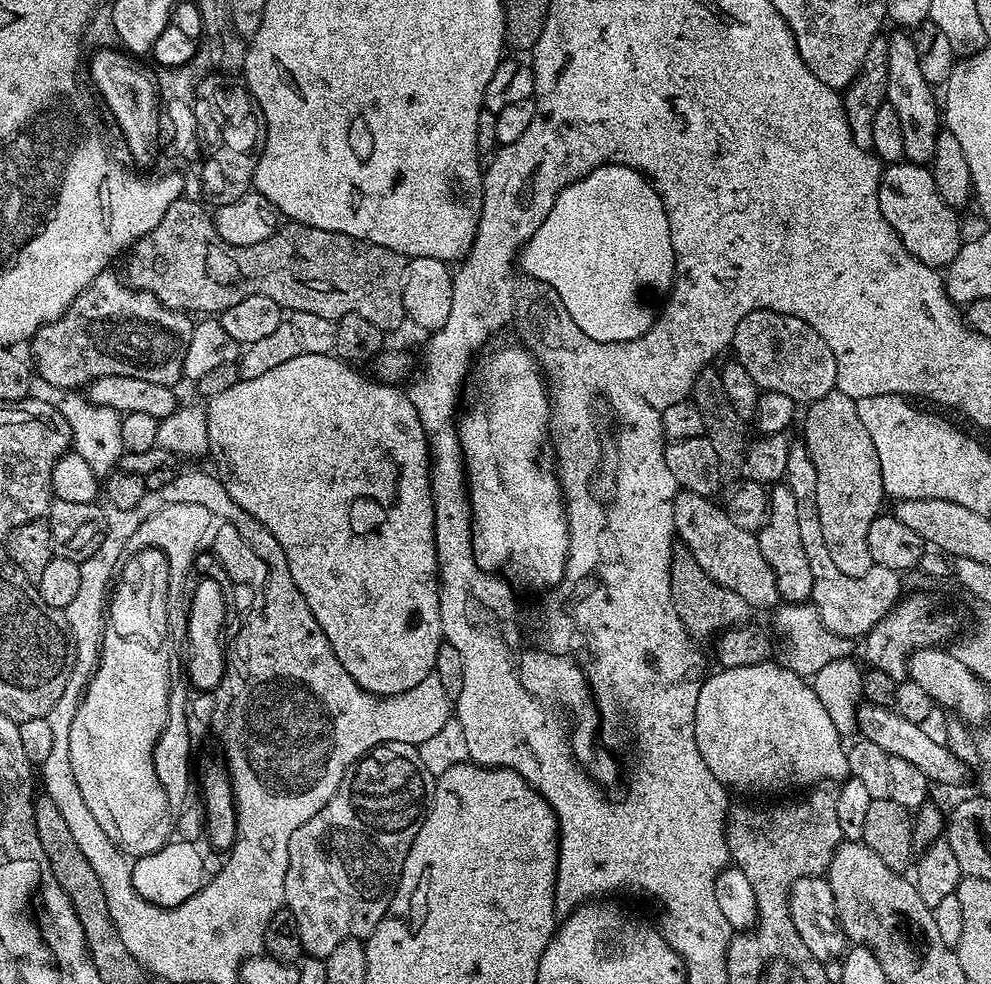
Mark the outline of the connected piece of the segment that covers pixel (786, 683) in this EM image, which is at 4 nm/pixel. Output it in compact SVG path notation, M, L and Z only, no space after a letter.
M765 662L756 665L738 666L737 668L723 668L718 672L705 675L701 690L698 691L697 709L694 710L694 734L696 735L696 745L702 754L703 761L710 769L710 774L719 784L723 784L725 789L733 790L737 788L740 792L772 792L775 788L796 788L799 784L803 786L819 786L825 782L840 782L849 775L847 766L846 744L838 730L834 728L834 723L826 714L825 707L818 700L813 685L805 677L792 671L783 663L772 664Z

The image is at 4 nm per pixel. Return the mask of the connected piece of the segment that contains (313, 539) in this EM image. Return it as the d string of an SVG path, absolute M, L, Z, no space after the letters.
M303 351L298 358L290 358L290 362L259 378L239 380L230 390L207 401L208 450L210 460L216 463L215 471L226 486L226 494L230 494L242 510L258 518L258 522L274 534L278 546L282 546L286 566L290 566L290 578L294 578L294 586L298 586L302 598L306 598L306 606L310 606L310 614L314 614L318 626L322 626L322 634L326 634L338 662L346 666L346 674L374 696L397 696L418 686L422 678L433 675L445 626L440 614L440 563L436 547L429 542L428 476L422 471L422 437L420 424L414 422L416 408L411 395L407 391L399 392L391 383L376 378L367 380L355 370L351 363L335 354Z

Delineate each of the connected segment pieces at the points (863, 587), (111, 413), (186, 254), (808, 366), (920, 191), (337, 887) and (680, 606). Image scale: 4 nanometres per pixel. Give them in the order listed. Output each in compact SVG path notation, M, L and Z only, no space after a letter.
M803 442L789 443L784 480L790 490L794 490L794 499L798 501L798 534L802 537L806 558L810 558L810 571L814 573L811 603L815 604L821 622L834 634L853 638L866 636L901 599L901 573L873 564L864 577L847 577L834 566L822 538L822 522L818 522L818 474L814 474L814 462L810 462L810 454Z
M33 375L30 382L30 396L31 399L41 400L54 406L54 410L58 410L58 414L62 414L62 418L66 418L72 431L72 448L78 454L82 454L82 458L86 458L86 462L90 462L90 466L95 470L97 476L103 478L117 467L122 455L120 447L121 413L104 406L94 406L79 391L50 386L50 382L46 382L46 378L37 375Z
M181 198L174 201L170 210L162 214L162 222L158 222L150 234L136 241L127 253L127 283L139 291L154 294L154 298L162 301L167 308L189 314L219 314L242 302L242 298L266 294L266 298L274 298L274 302L278 302L278 306L289 313L310 311L336 322L341 316L353 312L369 319L384 334L405 323L406 260L394 250L347 236L344 231L318 230L314 226L295 222L285 223L285 228L284 225L277 227L276 233L266 238L266 242L254 242L254 246L234 246L218 234L207 210L200 200Z
M756 308L738 322L730 348L760 390L786 394L797 406L813 404L835 389L836 363L830 346L822 342L818 330L797 316Z
M907 162L887 165L880 174L878 206L886 222L902 238L902 246L918 262L940 270L958 254L962 235L957 209L942 202L942 194L938 194L938 186L934 186L932 173L925 165Z
M391 740L373 748L369 755L360 757L342 778L334 798L330 798L330 802L326 802L326 806L322 810L318 810L318 814L314 814L314 818L310 818L310 822L302 822L302 826L298 826L298 830L294 830L288 847L284 903L292 911L298 922L298 930L302 934L302 946L309 957L326 958L334 950L334 946L338 946L338 942L343 940L367 941L368 937L375 932L378 922L384 920L386 910L392 906L392 896L396 893L396 888L400 884L402 866L408 858L410 846L418 834L420 823L427 816L428 809L432 807L432 795L436 787L434 777L422 764L417 745Z
M683 546L673 547L669 580L674 609L693 638L715 637L727 628L743 625L749 619L747 616L750 615L750 609L743 598L734 594L734 590L726 590L726 586L714 582L714 578L710 578L710 574L698 566L698 562Z

